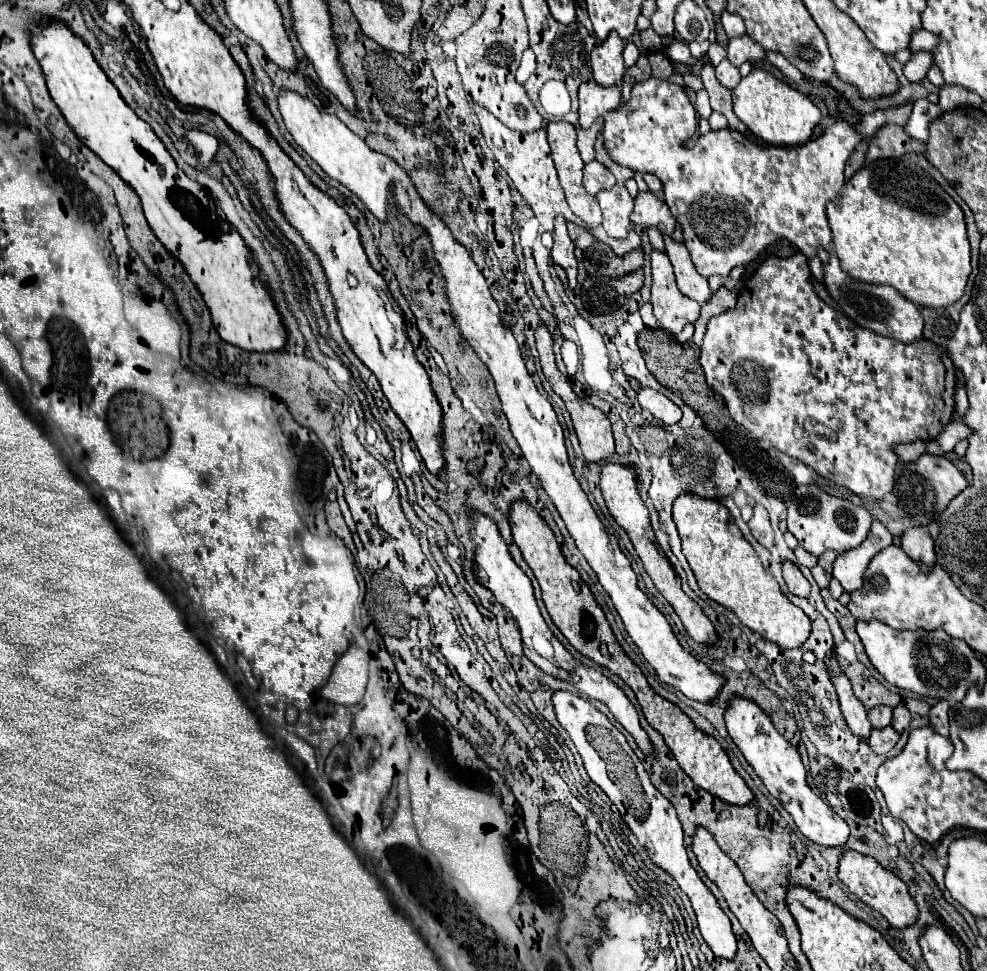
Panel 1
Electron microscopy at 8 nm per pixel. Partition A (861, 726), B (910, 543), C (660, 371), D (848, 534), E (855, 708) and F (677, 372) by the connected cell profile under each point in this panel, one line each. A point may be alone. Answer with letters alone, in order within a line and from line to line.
A E
B
C F
D

